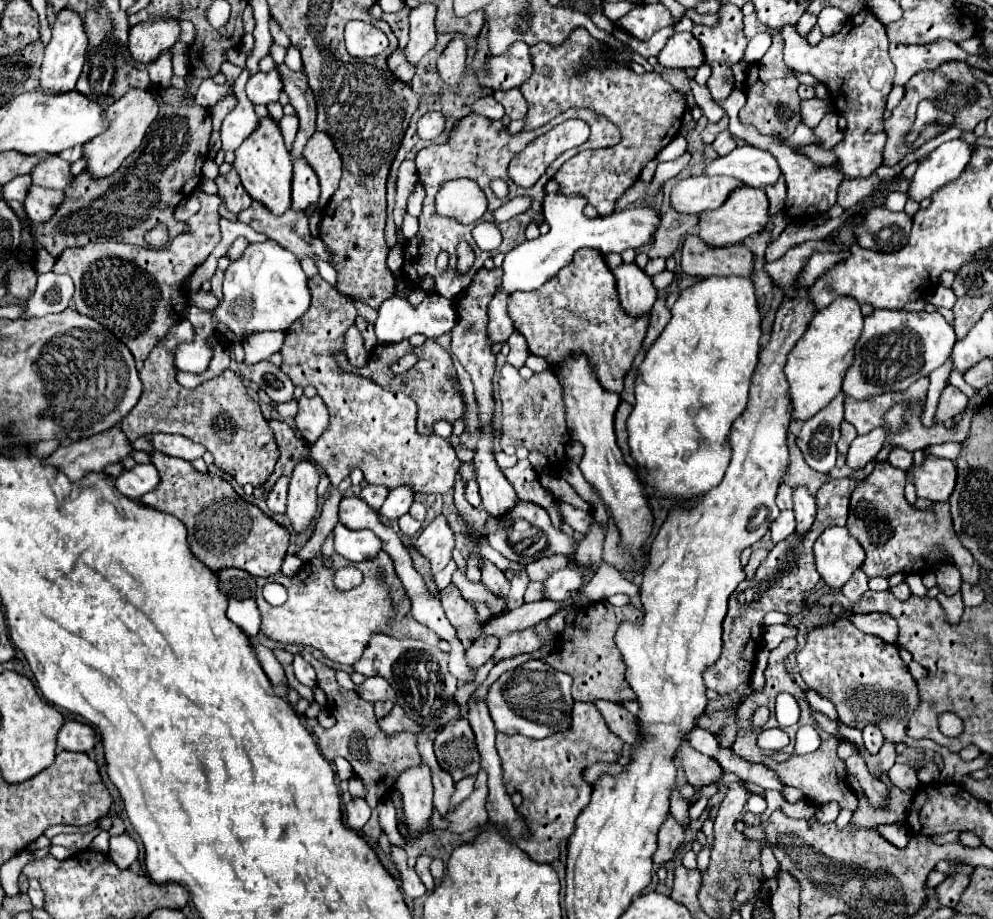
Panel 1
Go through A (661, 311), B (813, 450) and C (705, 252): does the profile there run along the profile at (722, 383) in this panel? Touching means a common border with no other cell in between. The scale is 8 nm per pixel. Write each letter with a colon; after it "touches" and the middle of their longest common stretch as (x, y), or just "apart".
A: touches (662, 331)
B: apart
C: touches (725, 276)

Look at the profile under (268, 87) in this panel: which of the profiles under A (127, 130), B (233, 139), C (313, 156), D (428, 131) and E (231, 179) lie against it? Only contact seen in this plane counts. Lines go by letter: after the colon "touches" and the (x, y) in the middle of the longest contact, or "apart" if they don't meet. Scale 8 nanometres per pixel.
A: apart
B: touches (246, 93)
C: apart
D: apart
E: apart

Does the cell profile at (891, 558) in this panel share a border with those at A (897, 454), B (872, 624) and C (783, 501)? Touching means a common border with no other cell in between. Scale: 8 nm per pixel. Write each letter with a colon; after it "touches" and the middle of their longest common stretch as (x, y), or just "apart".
A: touches (894, 467)
B: apart
C: apart

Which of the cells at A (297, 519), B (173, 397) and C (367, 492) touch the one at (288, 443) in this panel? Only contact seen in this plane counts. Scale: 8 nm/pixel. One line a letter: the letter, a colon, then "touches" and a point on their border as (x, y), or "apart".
A: touches (296, 465)
B: touches (278, 450)
C: apart

